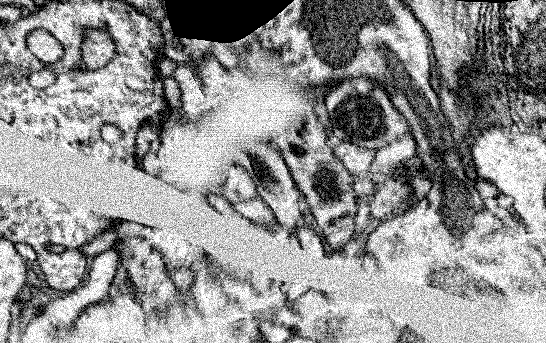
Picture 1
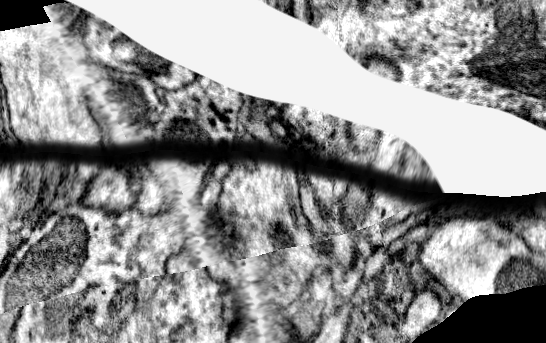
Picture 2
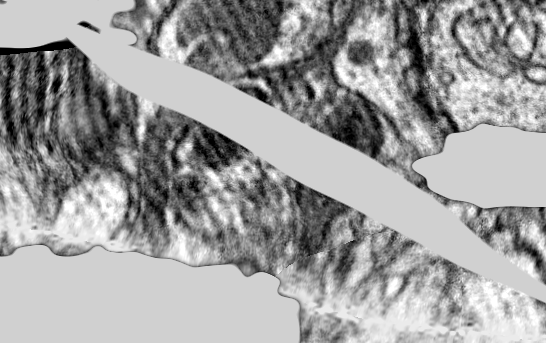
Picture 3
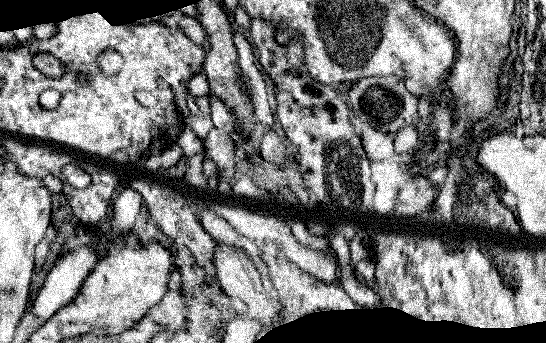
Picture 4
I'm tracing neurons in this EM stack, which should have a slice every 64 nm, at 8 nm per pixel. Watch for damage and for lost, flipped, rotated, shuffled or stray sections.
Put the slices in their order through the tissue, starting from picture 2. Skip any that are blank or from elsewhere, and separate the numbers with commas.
2, 4, 1, 3

